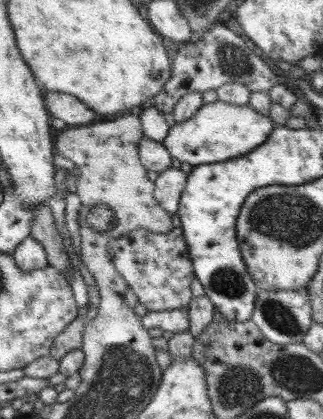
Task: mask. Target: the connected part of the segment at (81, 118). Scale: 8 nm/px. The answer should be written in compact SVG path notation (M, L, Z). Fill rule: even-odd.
M46 91L43 98L50 116L63 120L68 126L87 125L95 120L96 113L71 94Z

